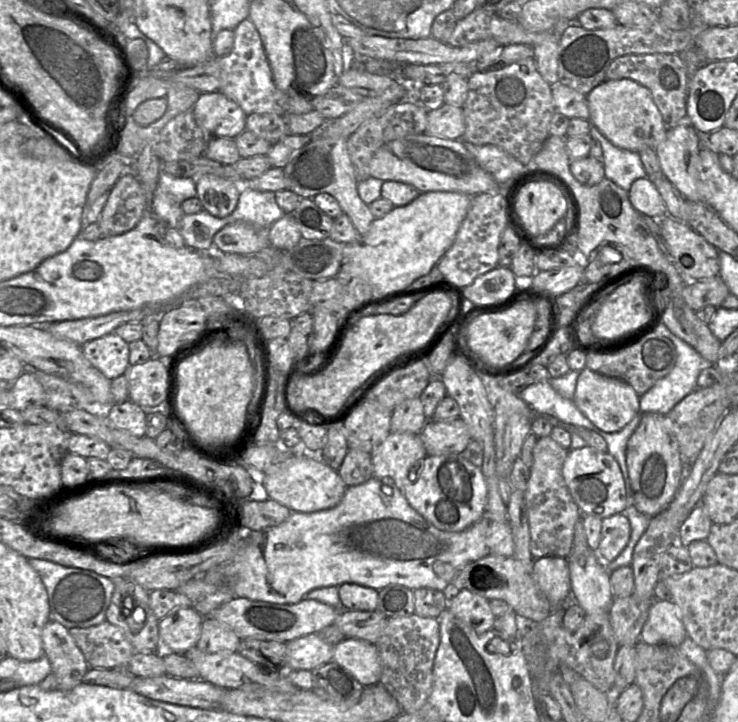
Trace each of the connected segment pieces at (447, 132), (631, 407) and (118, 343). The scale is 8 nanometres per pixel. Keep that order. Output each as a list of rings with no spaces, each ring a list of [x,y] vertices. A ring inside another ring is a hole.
[[[444,103],[441,107],[439,107],[436,110],[429,110],[427,116],[428,125],[424,133],[431,136],[452,140],[462,138],[466,128],[462,107]]]
[[[585,367],[579,373],[573,401],[596,427],[607,433],[613,433],[620,431],[637,413],[641,413],[639,397],[633,387],[625,381],[602,375]]]
[[[114,332],[82,345],[85,357],[108,379],[113,380],[126,373],[130,367],[130,348]]]

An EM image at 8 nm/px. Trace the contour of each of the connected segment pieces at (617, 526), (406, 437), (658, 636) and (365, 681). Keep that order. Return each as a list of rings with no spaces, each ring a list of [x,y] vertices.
[[[622,513],[602,519],[601,539],[597,553],[604,563],[616,559],[626,547],[631,533],[628,518]]]
[[[391,432],[371,453],[373,476],[390,477],[404,493],[409,481],[409,471],[427,452],[420,434]]]
[[[654,599],[640,633],[640,641],[677,647],[686,637],[677,605],[672,601]]]
[[[345,638],[335,645],[332,660],[351,673],[364,687],[379,683],[382,663],[374,643]]]

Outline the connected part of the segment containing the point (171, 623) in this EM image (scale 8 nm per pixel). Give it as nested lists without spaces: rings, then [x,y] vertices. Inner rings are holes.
[[[175,607],[159,620],[162,650],[184,654],[197,645],[204,617],[193,607]]]

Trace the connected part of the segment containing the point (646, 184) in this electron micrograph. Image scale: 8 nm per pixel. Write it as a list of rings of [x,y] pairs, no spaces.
[[[649,177],[635,180],[628,196],[632,206],[641,214],[656,219],[667,215],[666,205]]]

